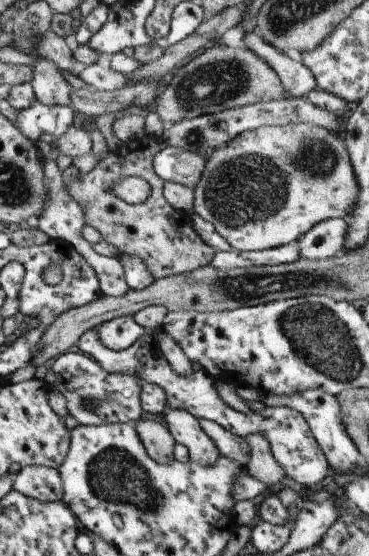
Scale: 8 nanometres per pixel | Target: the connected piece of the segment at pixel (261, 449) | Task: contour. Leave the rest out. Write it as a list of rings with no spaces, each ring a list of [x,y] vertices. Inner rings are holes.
[[[256,433],[245,437],[251,448],[251,459],[246,466],[247,474],[267,484],[281,484],[287,476],[284,469],[276,462],[269,440]]]

